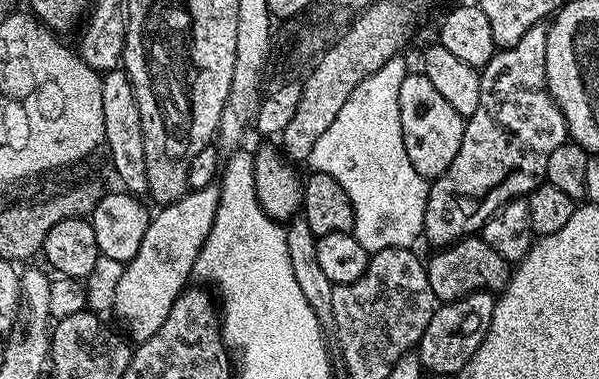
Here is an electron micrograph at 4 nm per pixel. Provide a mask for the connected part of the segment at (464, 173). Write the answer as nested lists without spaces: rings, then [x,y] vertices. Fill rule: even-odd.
[[[544,23],[531,26],[515,46],[493,53],[491,62],[480,69],[479,106],[475,114],[465,121],[463,142],[459,142],[459,154],[455,162],[447,166],[442,176],[429,185],[427,210],[425,211],[424,239],[433,243],[434,249],[447,248],[457,240],[480,233],[482,226],[508,200],[528,197],[545,180],[547,162],[551,153],[566,143],[569,127],[565,124],[559,106],[551,98],[545,85],[545,59],[547,58],[547,28]]]

